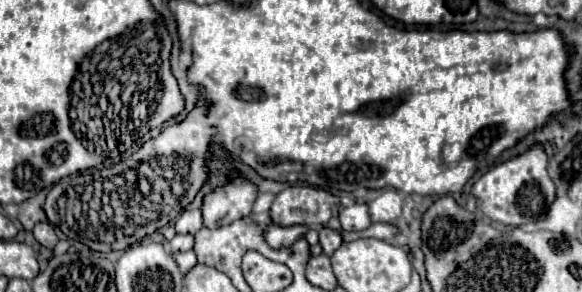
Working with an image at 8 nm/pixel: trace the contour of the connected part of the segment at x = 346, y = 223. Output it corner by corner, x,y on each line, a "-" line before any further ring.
354,203
350,207
340,209
340,225
344,231
364,231
372,221
366,203

